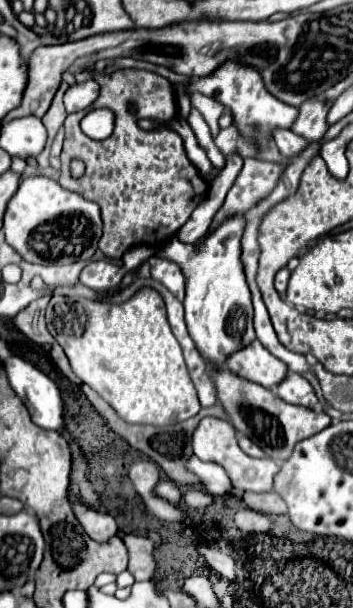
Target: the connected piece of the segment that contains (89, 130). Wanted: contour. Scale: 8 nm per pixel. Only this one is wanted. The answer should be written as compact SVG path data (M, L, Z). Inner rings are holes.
M93 109L81 121L81 129L87 137L107 139L113 131L113 113L109 109Z

